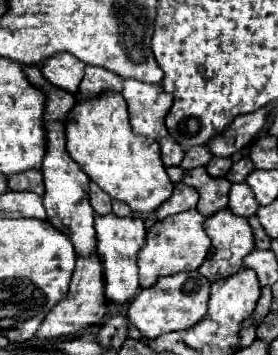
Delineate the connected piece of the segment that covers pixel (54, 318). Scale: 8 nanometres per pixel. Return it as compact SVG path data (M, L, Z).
M96 258L90 260L76 260L76 268L72 274L70 290L64 300L60 300L52 312L42 320L40 328L36 330L36 338L60 338L60 336L74 336L82 332L88 326L96 326L102 322L106 314L106 302L104 302L104 274L102 264Z

